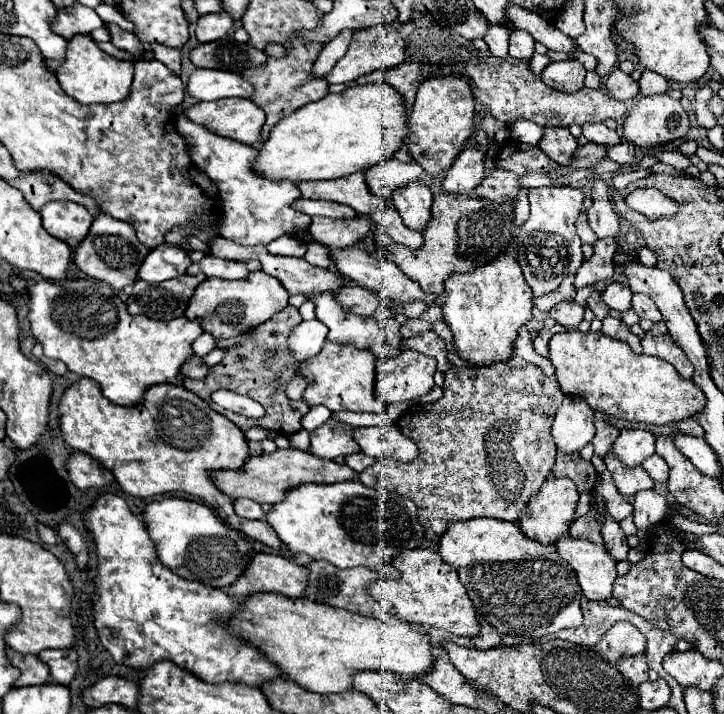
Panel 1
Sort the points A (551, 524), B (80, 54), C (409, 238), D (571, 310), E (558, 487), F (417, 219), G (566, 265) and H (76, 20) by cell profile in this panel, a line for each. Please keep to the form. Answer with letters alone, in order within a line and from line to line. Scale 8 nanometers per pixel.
A E
B
C
D
F
G
H

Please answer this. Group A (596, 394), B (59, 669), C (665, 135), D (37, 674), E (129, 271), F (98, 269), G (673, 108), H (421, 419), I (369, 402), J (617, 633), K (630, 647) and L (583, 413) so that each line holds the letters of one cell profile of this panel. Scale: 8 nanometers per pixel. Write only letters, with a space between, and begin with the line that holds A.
A
B
C G
D
E F
H
I
J K
L

